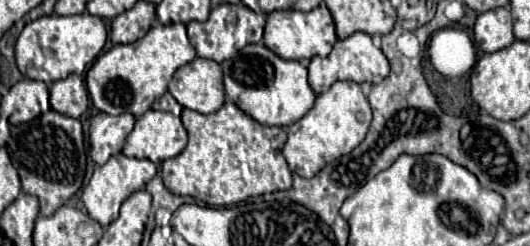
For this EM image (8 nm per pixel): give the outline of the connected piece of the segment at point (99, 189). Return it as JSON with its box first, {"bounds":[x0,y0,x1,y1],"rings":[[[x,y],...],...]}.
{"bounds":[81,153,157,227],"rings":[[[117,153],[117,155],[111,157],[105,165],[101,165],[101,167],[95,169],[91,181],[89,181],[87,187],[83,189],[81,199],[83,199],[83,203],[85,203],[87,211],[89,211],[89,215],[91,215],[95,221],[99,221],[103,227],[107,227],[109,223],[113,223],[113,221],[119,217],[119,207],[121,207],[121,203],[123,203],[129,195],[133,195],[135,191],[143,189],[143,187],[155,177],[155,173],[157,173],[157,167],[155,167],[151,161],[147,161],[147,159],[129,159],[129,157],[125,157],[123,153]]]}

